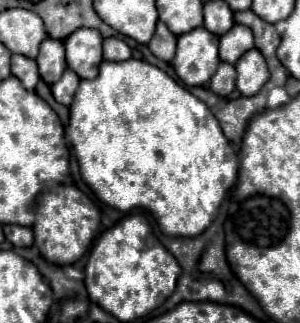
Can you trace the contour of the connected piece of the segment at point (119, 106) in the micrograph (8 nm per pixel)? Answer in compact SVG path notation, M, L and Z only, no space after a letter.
M135 58L123 60L123 62L103 60L97 78L81 80L79 90L77 90L69 110L71 110L71 120L69 120L69 128L67 128L69 144L73 148L75 158L79 160L83 180L87 182L87 186L95 192L95 196L101 202L105 202L105 204L109 204L109 206L113 206L113 208L117 208L121 212L129 212L129 210L137 210L137 208L151 212L157 218L161 230L167 236L197 236L213 222L213 218L215 218L215 214L217 214L217 210L221 206L221 200L225 198L227 190L237 180L235 154L233 154L233 148L229 146L229 140L221 132L221 126L219 126L217 118L211 114L211 110L199 98L195 98L191 92L187 92L179 82L175 82L169 74L165 74L163 70L159 70L157 66L153 66L153 64L145 62L145 60L135 60Z

